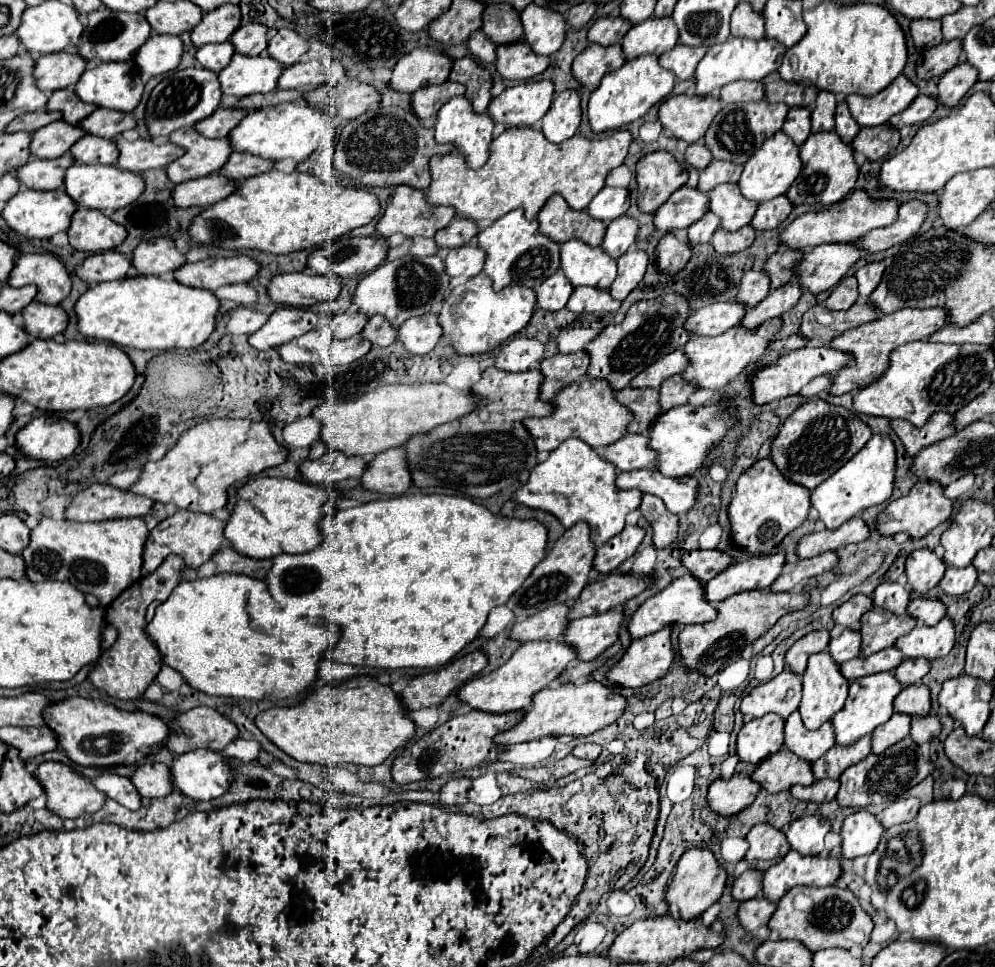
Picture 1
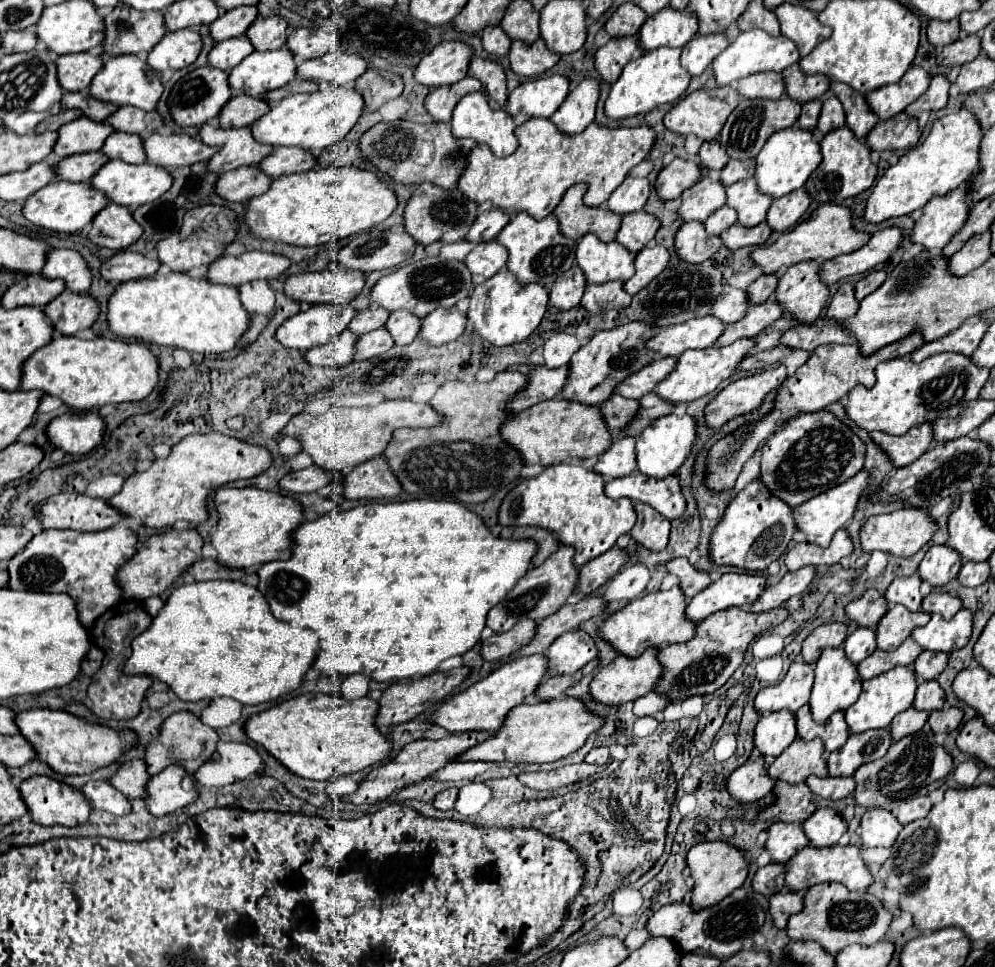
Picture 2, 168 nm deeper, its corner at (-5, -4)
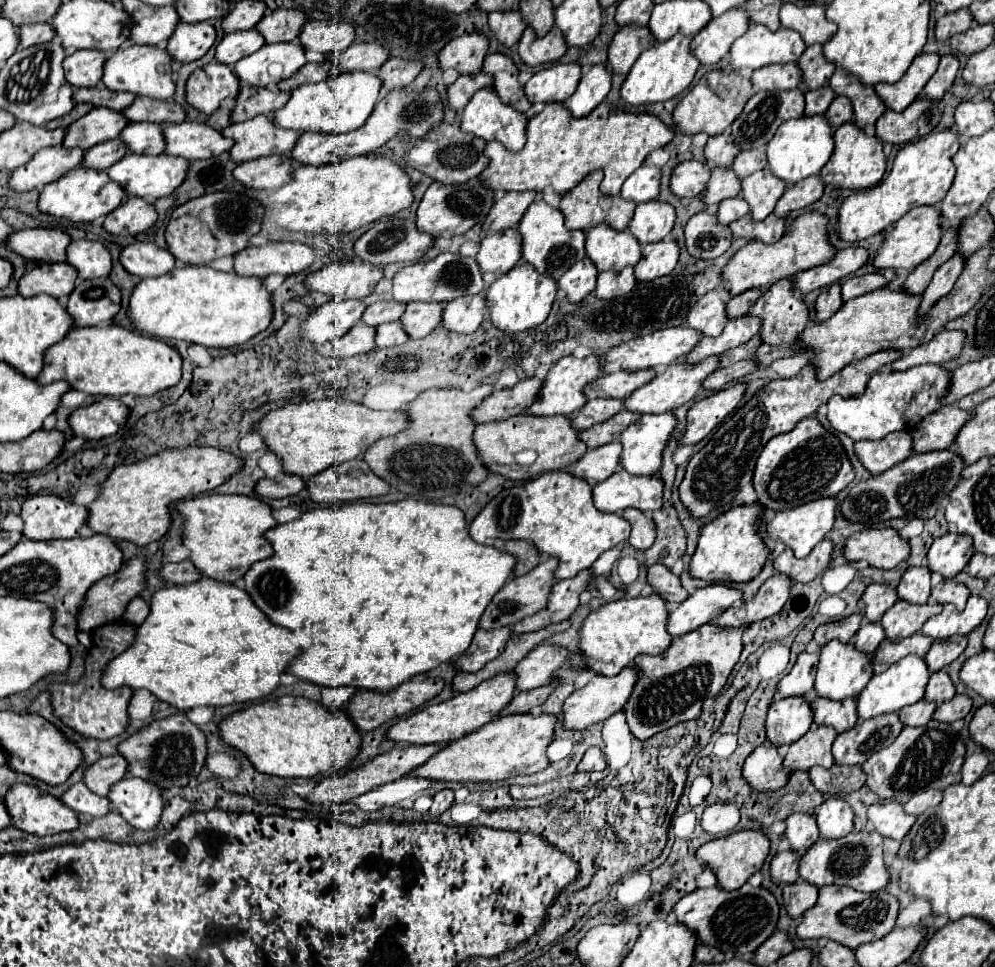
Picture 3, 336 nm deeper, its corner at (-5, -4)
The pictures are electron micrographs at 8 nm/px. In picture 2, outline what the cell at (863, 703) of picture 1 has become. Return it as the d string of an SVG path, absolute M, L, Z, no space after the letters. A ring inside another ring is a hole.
M895 666L893 670L863 682L863 692L859 696L859 700L849 706L849 710L845 710L845 722L849 726L851 734L861 734L865 730L871 728L889 728L891 720L911 708L911 702L915 698L915 690L917 690L917 678L913 674L913 666Z

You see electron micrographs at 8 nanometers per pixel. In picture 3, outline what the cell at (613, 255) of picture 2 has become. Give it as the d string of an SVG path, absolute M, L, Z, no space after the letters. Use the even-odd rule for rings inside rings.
M593 226L587 230L587 256L599 272L619 272L625 266L635 266L641 258L641 244L627 230L617 232L611 226Z

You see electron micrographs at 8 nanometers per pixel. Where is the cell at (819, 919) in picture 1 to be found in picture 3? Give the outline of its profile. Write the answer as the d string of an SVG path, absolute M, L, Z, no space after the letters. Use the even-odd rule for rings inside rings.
M825 886L819 888L819 900L817 904L807 910L801 918L801 924L797 926L797 936L799 938L827 938L835 940L847 948L857 948L861 944L873 942L889 934L895 926L899 914L899 902L895 896L889 892L857 892L849 886Z

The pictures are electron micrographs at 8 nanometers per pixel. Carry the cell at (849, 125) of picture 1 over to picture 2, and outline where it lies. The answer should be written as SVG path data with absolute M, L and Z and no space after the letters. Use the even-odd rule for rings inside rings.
M833 82L831 84L835 96L841 100L843 110L845 110L845 120L847 120L847 128L859 138L865 140L865 136L871 132L871 128L877 124L877 116L869 110L865 96L857 94L855 90L851 90L845 84Z

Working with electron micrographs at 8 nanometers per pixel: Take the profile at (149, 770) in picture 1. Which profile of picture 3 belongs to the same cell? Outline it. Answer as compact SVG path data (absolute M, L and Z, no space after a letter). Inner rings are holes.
M117 754L101 758L83 772L83 782L89 790L93 790L93 794L107 796L111 784L119 782L125 776L125 768L127 768L125 758L119 758Z

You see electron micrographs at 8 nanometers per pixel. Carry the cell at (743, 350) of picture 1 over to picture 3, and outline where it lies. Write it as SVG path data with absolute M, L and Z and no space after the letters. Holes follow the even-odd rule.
M711 356L711 358L705 358L697 364L685 364L685 362L675 362L671 366L665 368L665 372L657 374L649 384L641 386L639 390L635 390L629 398L623 400L623 408L629 410L629 412L635 412L635 414L661 414L661 412L669 412L669 410L675 410L679 408L681 404L689 402L695 398L695 394L701 390L701 384L703 380L713 372L717 370L719 366L719 358L717 356Z

